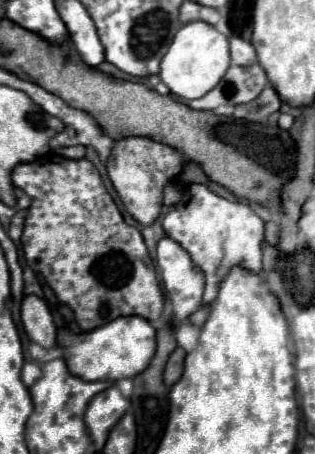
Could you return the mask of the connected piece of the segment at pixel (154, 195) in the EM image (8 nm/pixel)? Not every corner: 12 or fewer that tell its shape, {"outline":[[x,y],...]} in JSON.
{"outline":[[147,136],[115,142],[107,174],[141,224],[185,154]]}

